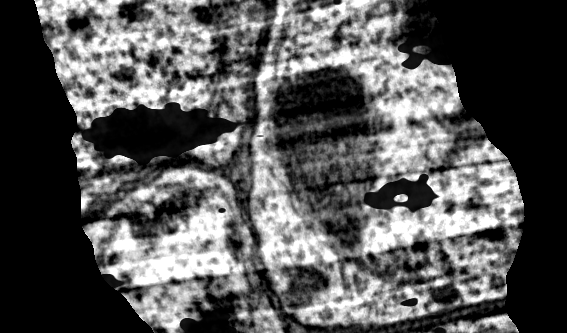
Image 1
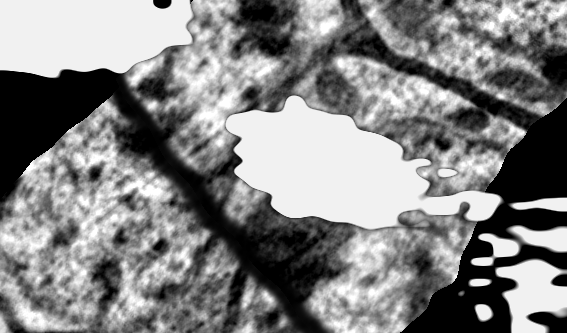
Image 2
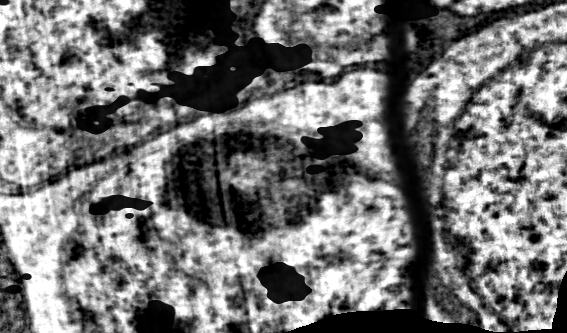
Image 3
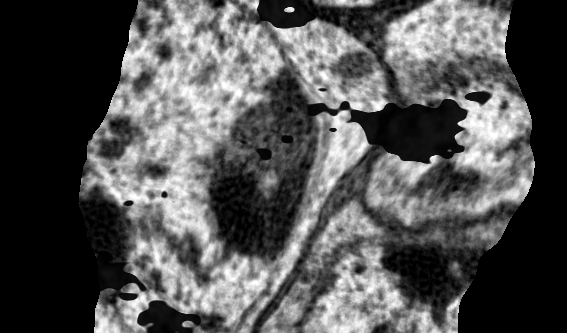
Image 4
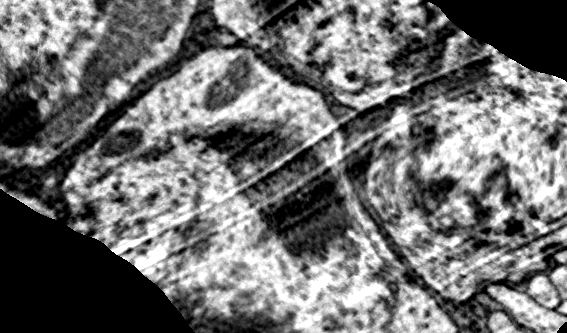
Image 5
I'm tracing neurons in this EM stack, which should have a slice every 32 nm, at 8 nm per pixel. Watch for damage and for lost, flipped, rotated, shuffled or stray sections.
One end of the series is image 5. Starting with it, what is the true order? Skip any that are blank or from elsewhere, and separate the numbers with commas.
5, 2, 1, 4, 3

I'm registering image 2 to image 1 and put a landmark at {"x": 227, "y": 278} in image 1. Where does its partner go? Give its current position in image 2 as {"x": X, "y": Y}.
{"x": 254, "y": 62}

